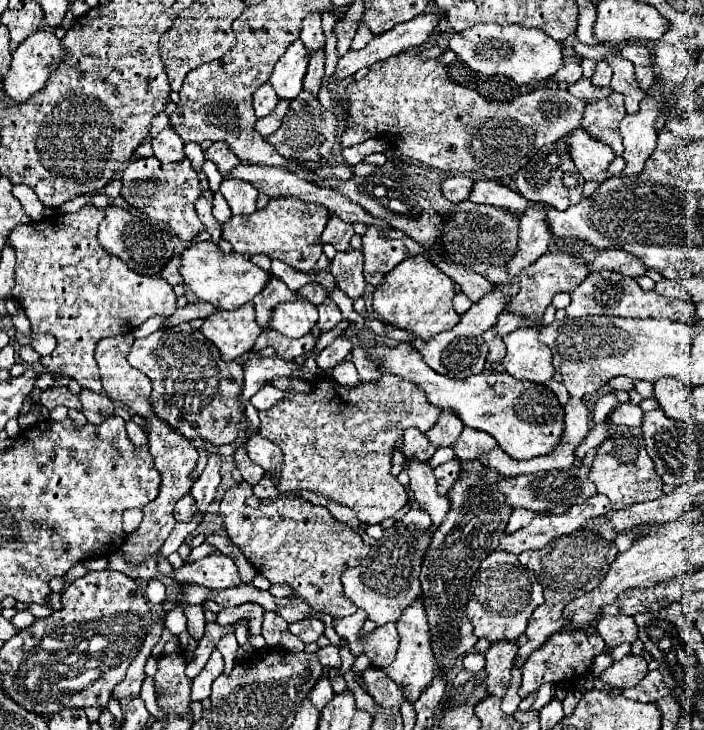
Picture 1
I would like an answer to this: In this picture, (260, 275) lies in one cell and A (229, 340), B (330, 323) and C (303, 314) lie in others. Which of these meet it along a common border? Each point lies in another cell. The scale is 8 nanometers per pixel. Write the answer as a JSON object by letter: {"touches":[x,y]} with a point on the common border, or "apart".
{"A":{"touches":[235,309]},"B":"apart","C":"apart"}

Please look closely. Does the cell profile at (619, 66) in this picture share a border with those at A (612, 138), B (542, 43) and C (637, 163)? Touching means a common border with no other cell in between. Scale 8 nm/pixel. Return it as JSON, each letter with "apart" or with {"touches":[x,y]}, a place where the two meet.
{"A":{"touches":[624,100]},"B":"apart","C":{"touches":[639,107]}}

